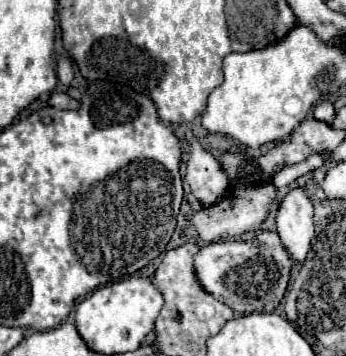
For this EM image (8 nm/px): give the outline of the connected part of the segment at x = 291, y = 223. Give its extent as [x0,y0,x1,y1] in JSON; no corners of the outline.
[277,188,315,262]

